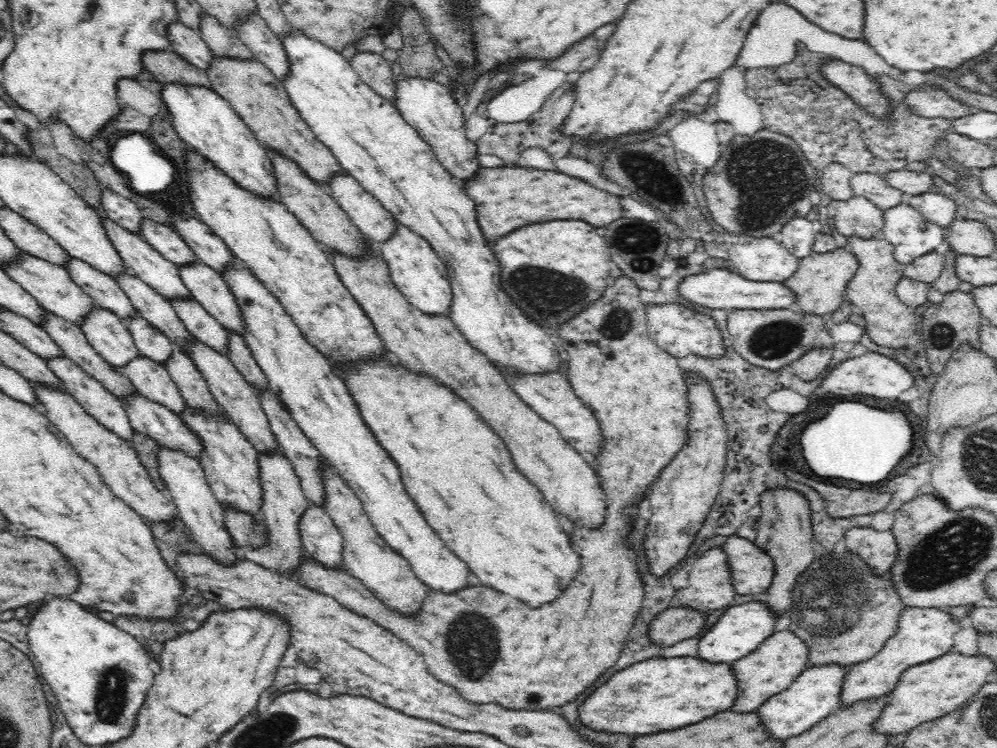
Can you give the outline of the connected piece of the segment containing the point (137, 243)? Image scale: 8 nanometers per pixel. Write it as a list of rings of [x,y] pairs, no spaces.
[[[106,219],[103,222],[107,236],[116,247],[119,255],[124,260],[125,266],[129,269],[132,276],[139,278],[147,284],[154,292],[160,296],[172,300],[191,300],[193,299],[190,289],[184,284],[180,270],[172,262],[164,258],[157,250],[154,250],[140,235],[134,235],[123,230],[114,222]]]

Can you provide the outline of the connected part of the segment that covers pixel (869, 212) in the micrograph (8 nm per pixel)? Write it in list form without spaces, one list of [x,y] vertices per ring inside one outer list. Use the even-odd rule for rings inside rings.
[[[860,195],[835,203],[837,211],[832,218],[839,234],[872,238],[881,235],[884,226],[883,212],[870,200]]]

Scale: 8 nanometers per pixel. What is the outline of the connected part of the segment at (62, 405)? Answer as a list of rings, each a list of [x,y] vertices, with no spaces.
[[[34,383],[33,386],[38,400],[43,404],[45,417],[61,432],[76,454],[95,466],[97,474],[100,474],[100,479],[110,492],[136,510],[143,520],[148,520],[147,524],[158,522],[168,526],[176,520],[177,508],[174,501],[152,482],[136,451],[128,442],[98,424],[93,416],[73,400],[72,395],[62,390],[48,389],[40,384]]]

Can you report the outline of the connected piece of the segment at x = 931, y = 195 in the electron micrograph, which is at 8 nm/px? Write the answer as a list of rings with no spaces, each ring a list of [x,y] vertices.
[[[928,191],[907,196],[905,202],[925,220],[935,223],[938,227],[946,229],[955,221],[956,205],[942,192]]]

